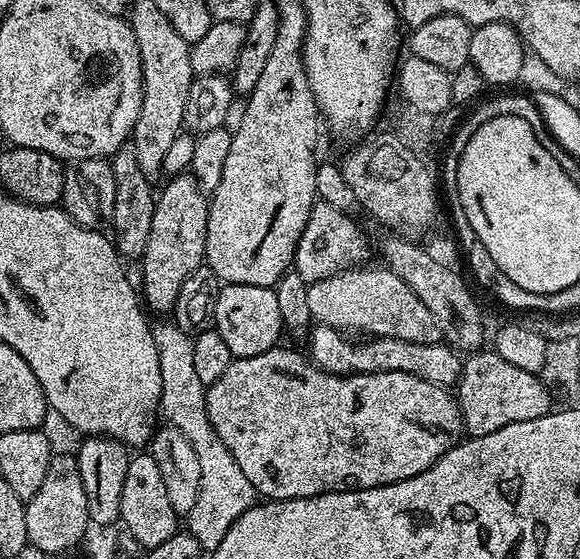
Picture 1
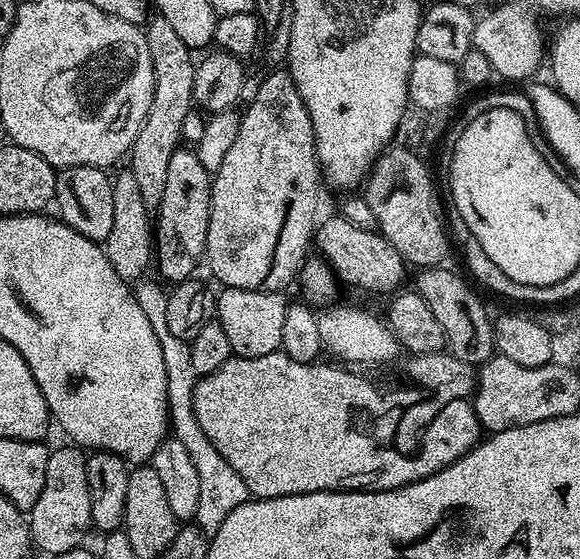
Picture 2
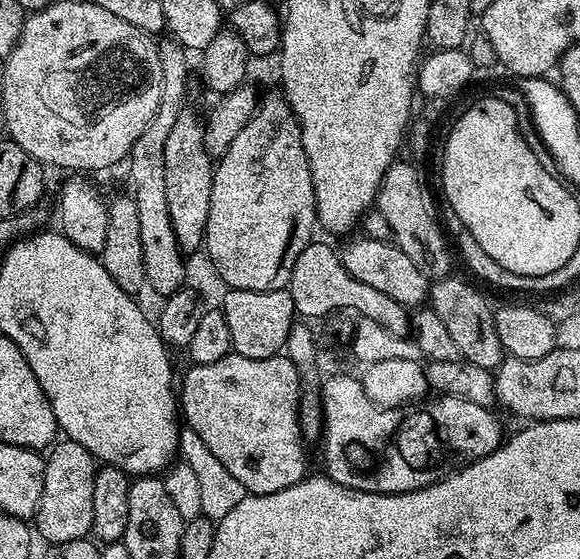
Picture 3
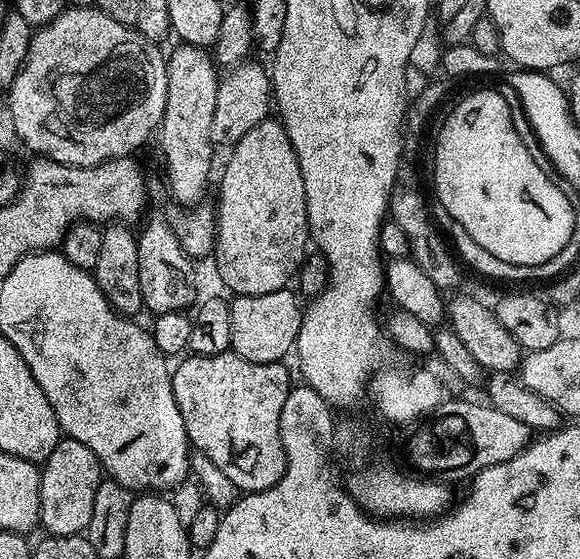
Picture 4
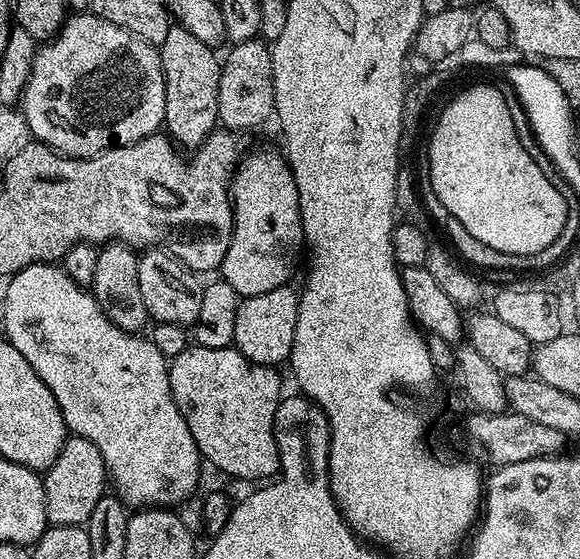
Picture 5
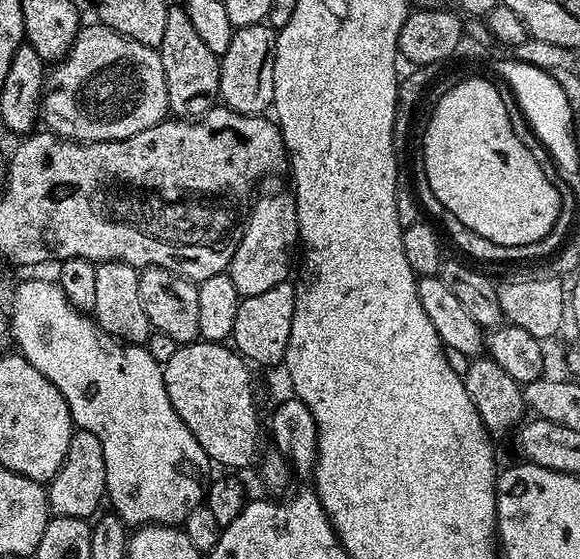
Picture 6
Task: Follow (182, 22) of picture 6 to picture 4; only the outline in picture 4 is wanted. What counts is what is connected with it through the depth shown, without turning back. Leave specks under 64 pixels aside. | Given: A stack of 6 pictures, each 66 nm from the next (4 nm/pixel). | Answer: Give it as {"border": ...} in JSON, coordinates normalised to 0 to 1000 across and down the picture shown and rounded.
{"border":[[[316,75],[288,95],[286,197],[276,213],[272,250],[283,277],[283,301],[290,306],[290,336],[310,365],[336,369],[353,356],[359,313],[366,308],[362,225],[369,218],[369,181],[376,177],[379,136],[367,95]]]}

